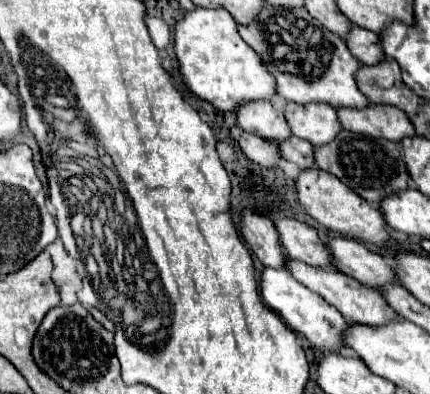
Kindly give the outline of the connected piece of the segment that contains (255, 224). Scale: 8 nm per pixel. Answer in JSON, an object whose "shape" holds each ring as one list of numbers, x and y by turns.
{"shape":[[244,210,242,236,264,266,286,268,286,252,282,250,282,242,278,242,278,230,274,230,270,218]]}

